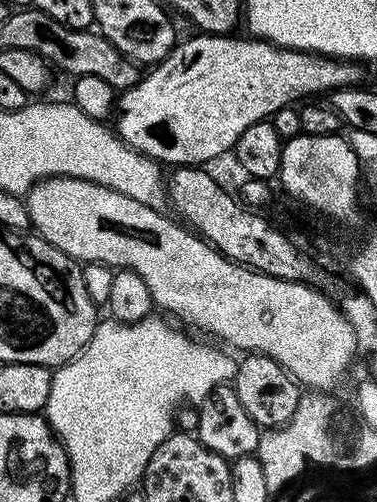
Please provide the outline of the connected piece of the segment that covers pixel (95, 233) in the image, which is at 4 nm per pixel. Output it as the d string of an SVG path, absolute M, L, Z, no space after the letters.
M43 178L30 187L24 201L30 225L39 238L60 248L60 252L79 263L103 262L106 266L136 272L148 284L155 307L159 311L167 310L162 311L167 315L175 314L179 323L187 322L211 334L206 335L211 339L219 338L214 340L227 342L222 343L227 347L235 346L230 347L235 351L269 356L307 389L328 392L341 387L345 372L356 358L360 334L338 309L331 295L302 282L280 280L242 266L223 256L181 221L173 222L165 218L160 211L154 210L153 205L140 204L140 200L132 200L132 196L124 196L112 188L83 178Z

